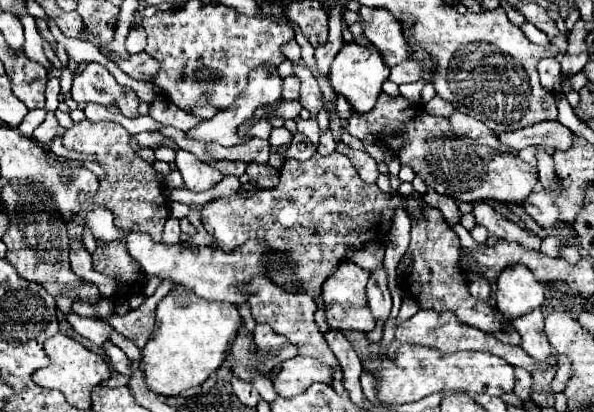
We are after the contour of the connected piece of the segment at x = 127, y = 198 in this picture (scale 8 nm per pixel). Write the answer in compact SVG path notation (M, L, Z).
M83 120L75 124L73 128L65 130L63 134L63 146L69 150L77 150L83 154L92 155L99 160L99 164L105 168L107 176L99 182L99 203L81 203L83 210L93 209L96 205L102 205L113 212L115 226L121 232L145 232L151 234L153 240L161 240L165 218L169 216L169 202L163 194L161 184L155 180L153 166L147 164L143 158L137 156L137 152L131 148L129 142L131 134L115 124L115 122L89 122Z

